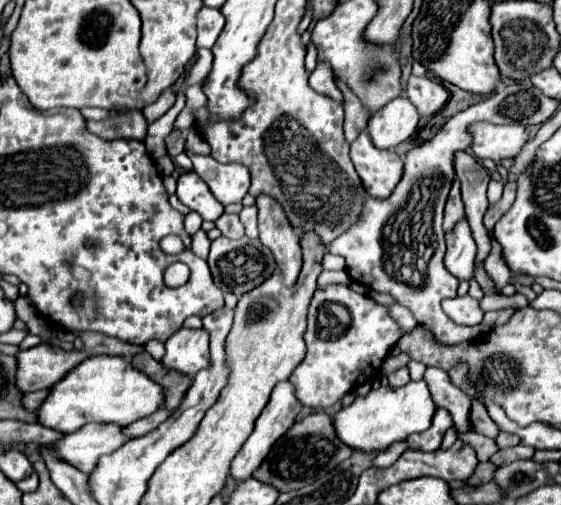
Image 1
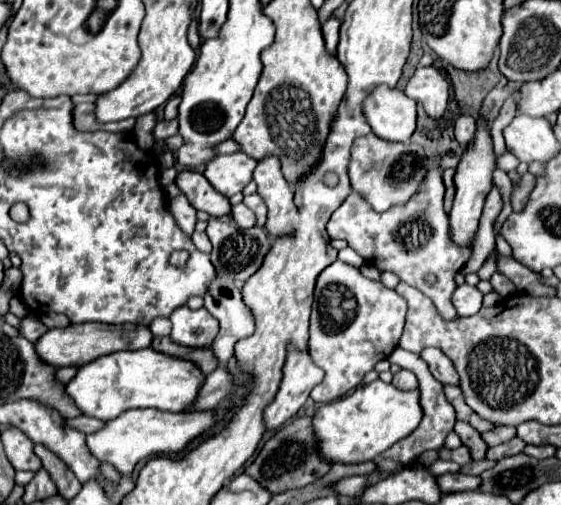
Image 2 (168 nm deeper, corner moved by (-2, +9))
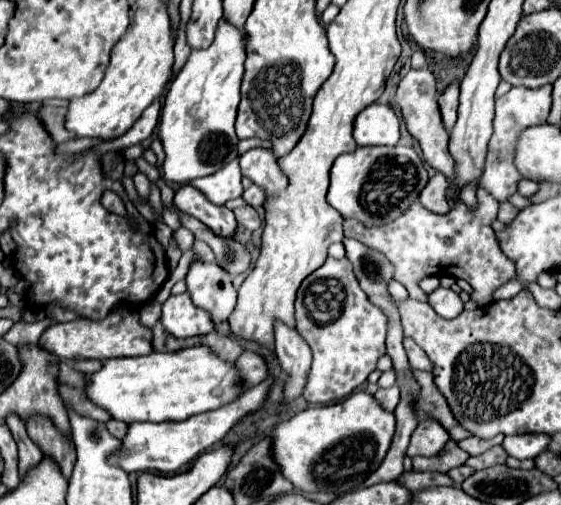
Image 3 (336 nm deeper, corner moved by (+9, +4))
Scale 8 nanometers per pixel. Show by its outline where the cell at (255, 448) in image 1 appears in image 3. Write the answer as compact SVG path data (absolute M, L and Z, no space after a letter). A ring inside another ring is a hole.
M276 321L274 337L276 337L276 355L280 359L282 369L288 373L284 397L286 401L290 401L304 391L304 381L308 379L312 363L312 351L308 343L304 343L302 335L298 335L296 327L288 327L286 323Z

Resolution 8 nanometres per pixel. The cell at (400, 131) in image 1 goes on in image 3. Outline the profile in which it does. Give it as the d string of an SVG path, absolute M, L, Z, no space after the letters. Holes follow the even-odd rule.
M372 103L356 117L354 139L360 147L396 145L400 139L400 119L388 105Z

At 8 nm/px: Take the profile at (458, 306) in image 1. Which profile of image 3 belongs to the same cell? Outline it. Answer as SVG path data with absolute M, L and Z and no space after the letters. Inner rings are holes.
M438 287L434 289L430 295L428 295L428 303L434 311L438 311L444 319L454 319L462 313L464 309L464 303L462 299L452 291L452 289L444 289L444 287Z

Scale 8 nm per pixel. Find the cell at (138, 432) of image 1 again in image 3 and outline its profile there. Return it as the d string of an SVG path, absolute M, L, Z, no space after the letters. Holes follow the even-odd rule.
M242 353L236 361L236 367L240 369L240 375L242 375L242 381L244 385L256 385L260 381L264 381L268 377L268 365L264 361L264 357L256 355L256 353Z

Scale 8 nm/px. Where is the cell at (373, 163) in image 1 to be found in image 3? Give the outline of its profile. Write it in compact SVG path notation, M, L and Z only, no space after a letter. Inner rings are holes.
M358 147L334 161L330 171L328 203L346 219L356 219L366 227L384 223L390 209L406 199L418 185L418 171L422 161L412 147Z

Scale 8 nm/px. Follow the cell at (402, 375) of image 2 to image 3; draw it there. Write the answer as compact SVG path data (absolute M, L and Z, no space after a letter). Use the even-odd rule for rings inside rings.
M396 385L388 387L388 389L378 389L374 393L374 399L380 403L380 407L384 407L384 411L394 411L400 401L400 391Z

